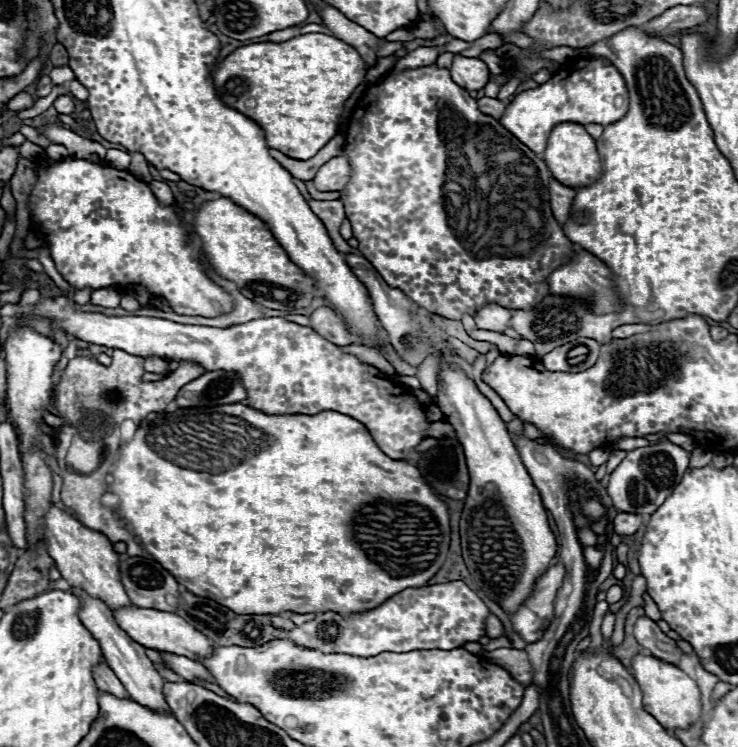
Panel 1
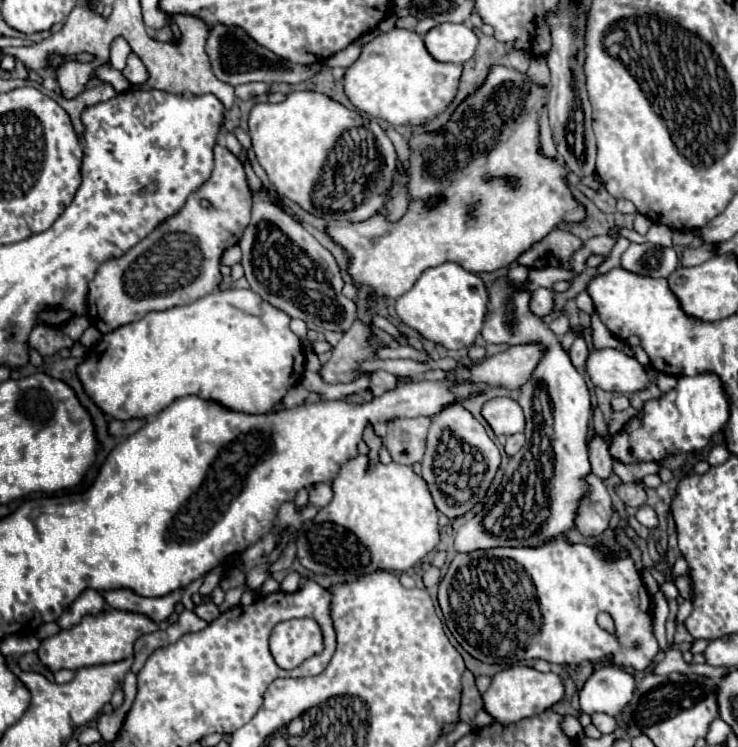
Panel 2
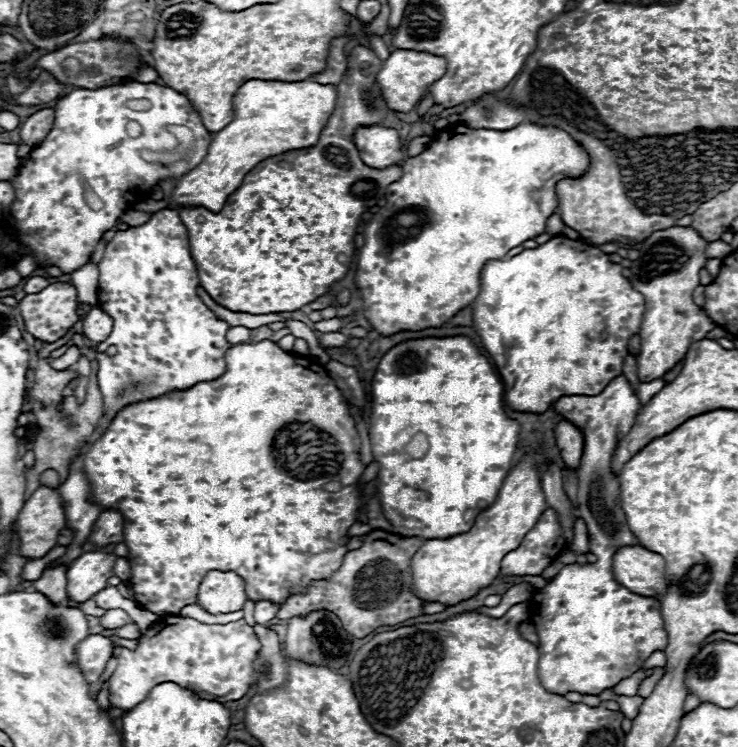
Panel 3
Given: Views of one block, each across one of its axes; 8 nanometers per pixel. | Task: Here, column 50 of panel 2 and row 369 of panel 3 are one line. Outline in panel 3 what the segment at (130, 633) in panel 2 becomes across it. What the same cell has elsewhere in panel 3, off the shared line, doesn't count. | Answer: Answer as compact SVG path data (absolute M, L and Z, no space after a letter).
M672 226L672 228L660 230L660 232L652 232L652 236L648 236L640 248L640 256L632 262L630 284L634 286L634 290L638 290L644 296L644 304L646 304L640 332L638 332L640 334L640 352L636 356L638 380L642 383L662 378L668 370L672 370L684 358L684 354L692 342L704 338L712 328L716 328L716 324L712 320L708 320L708 316L704 316L702 308L696 306L692 300L692 292L700 284L698 272L706 266L706 254L704 254L706 246L708 246L708 242L704 238L700 238L696 230L692 230L688 226Z

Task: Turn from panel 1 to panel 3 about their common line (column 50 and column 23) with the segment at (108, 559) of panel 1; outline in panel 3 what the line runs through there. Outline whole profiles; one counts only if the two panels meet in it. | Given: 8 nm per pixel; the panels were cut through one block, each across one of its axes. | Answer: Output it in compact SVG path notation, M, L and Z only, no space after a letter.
M40 486L24 504L16 520L20 556L42 558L56 546L58 532L66 526L60 494Z

